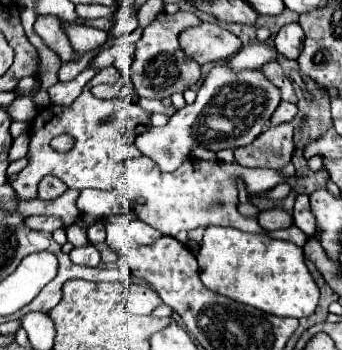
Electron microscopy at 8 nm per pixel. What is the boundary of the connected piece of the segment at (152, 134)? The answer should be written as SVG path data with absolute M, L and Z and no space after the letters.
M228 61L216 63L198 89L196 101L170 117L168 125L152 127L148 133L140 135L136 139L136 147L162 171L176 171L184 159L188 159L194 145L220 151L238 149L252 143L266 129L266 123L270 121L280 101L280 89L260 69L232 71Z

